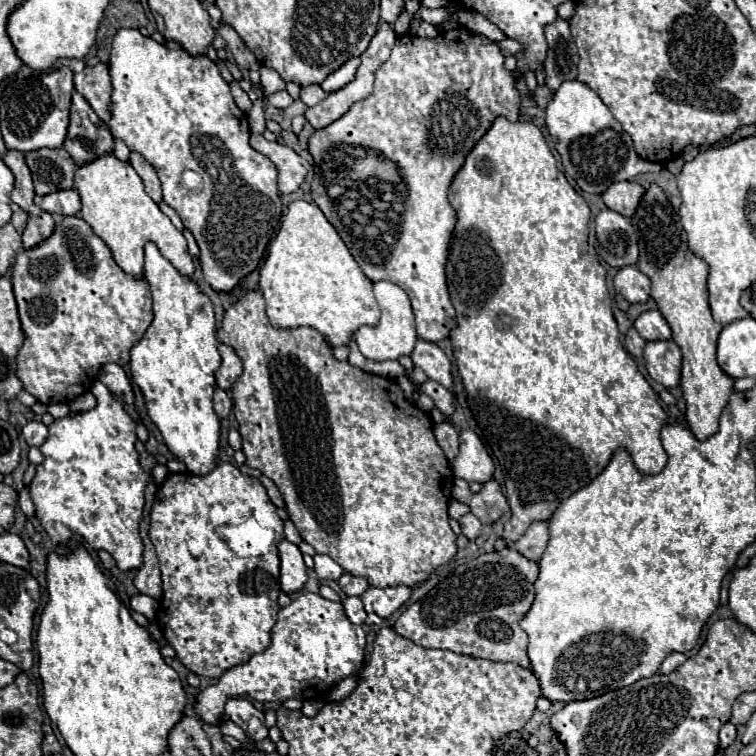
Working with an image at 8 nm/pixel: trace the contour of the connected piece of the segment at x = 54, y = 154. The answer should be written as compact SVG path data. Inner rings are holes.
M40 148L26 152L26 164L32 172L38 196L74 186L76 164L64 148Z

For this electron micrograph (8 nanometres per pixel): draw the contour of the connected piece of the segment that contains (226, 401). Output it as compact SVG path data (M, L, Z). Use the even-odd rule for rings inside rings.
M216 390L214 392L214 410L216 410L220 420L228 418L228 414L232 410L232 400L228 398L228 394L224 390Z

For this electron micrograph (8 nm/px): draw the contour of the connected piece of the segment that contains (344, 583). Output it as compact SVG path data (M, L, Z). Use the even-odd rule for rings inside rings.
M342 574L342 578L340 578L340 588L342 588L342 592L346 594L346 596L362 596L364 594L364 590L368 588L368 582L364 580L364 578L360 578L360 576L352 576L352 574Z

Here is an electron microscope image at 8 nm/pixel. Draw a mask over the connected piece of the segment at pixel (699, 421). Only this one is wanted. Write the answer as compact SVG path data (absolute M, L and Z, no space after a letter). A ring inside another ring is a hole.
M656 182L646 188L632 216L632 224L638 230L638 268L652 280L650 296L656 300L658 310L672 328L674 342L682 350L679 387L688 402L686 422L698 440L706 440L718 430L718 418L728 404L734 382L720 370L716 362L716 340L722 326L714 322L708 306L706 278L710 266L694 252L690 252L678 212L674 210L666 192Z

